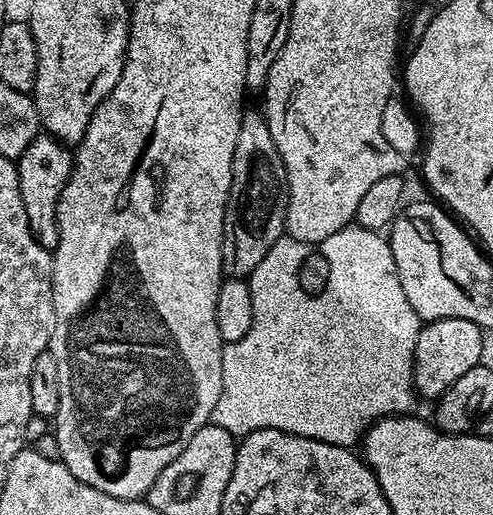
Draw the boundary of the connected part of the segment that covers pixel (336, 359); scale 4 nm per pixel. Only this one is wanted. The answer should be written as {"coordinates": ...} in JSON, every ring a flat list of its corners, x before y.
{"coordinates":[[352,223,341,227,341,231,333,231,329,239,321,242,321,252,325,259,329,259,329,283,321,292,310,294,299,286,299,266,291,262,291,248,293,242,284,235,269,247,265,259,257,263,251,273,249,284,253,295,253,324,245,334,245,339,237,339,224,344,223,358,221,359,221,399,217,399,217,407,211,413,211,421,217,427,225,427,236,439,242,439,253,431,262,429,276,429,285,431,289,435,297,435,305,439,313,439,330,445,345,445,355,447,362,442,363,434,375,422,383,417,398,417,412,412,417,402,415,384,413,383,413,351,417,347,417,335,421,322,417,311,409,307,409,299,405,299,405,291,401,291,401,279,397,271,397,263,393,259,390,240,382,232,367,230,365,227]]}

